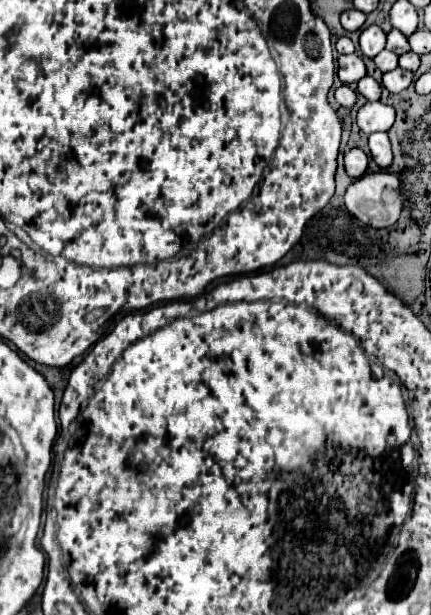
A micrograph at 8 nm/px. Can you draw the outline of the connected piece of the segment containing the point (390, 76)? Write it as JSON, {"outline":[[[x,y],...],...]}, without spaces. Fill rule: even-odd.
{"outline":[[[395,68],[395,70],[383,74],[383,86],[393,94],[407,90],[411,82],[413,82],[413,72],[403,70],[403,68]]]}

